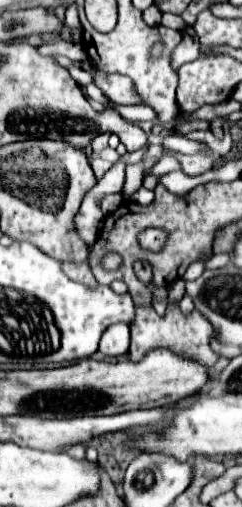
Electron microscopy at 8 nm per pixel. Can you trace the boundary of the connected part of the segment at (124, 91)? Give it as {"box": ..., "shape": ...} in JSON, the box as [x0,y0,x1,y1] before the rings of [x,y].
{"box":[83,62,141,104],"shape":[[[83,62],[83,70],[89,70],[95,74],[95,84],[103,90],[105,96],[109,96],[109,100],[113,100],[115,104],[141,104],[139,94],[133,88],[131,78],[121,76],[121,74],[99,74],[99,70],[95,70],[89,62]]]}

